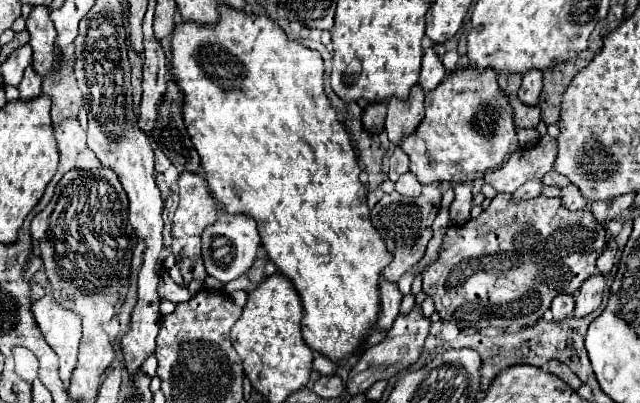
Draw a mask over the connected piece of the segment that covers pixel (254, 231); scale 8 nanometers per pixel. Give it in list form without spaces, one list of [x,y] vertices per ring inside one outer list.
[[[222,213],[214,225],[204,229],[202,233],[202,259],[206,265],[206,273],[220,283],[230,283],[244,275],[256,261],[256,249],[260,245],[258,225],[248,215],[230,215]]]

